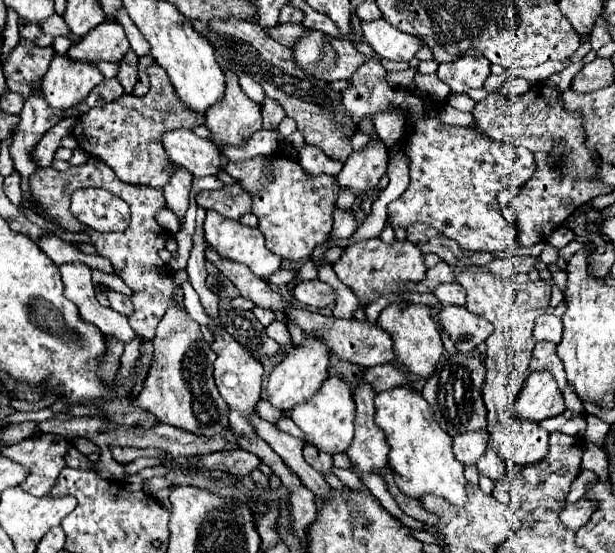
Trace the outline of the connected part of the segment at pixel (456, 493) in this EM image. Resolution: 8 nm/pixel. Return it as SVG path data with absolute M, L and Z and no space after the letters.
M395 387L395 389L387 389L375 395L375 423L385 431L387 435L387 443L391 447L389 451L389 467L395 471L395 481L401 487L401 491L409 497L423 497L423 493L433 493L439 497L445 497L449 503L453 503L455 507L463 507L467 503L467 495L465 495L465 485L467 479L463 477L463 465L455 459L453 455L453 447L451 447L451 437L439 427L439 423L435 423L433 419L433 411L429 407L429 403L423 399L423 395L415 389L409 387Z

